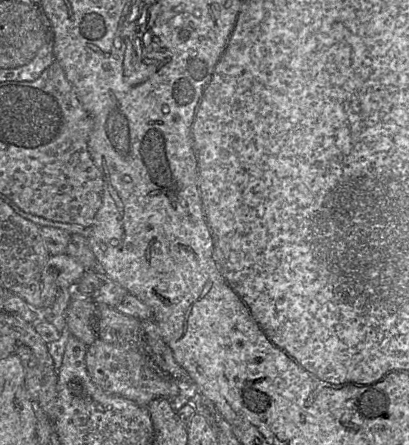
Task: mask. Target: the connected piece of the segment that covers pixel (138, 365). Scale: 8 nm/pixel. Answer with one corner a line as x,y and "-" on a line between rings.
99,337
88,346
85,363
92,381
105,392
122,396
143,407
147,407
156,398
165,398
172,402
184,390
182,384
165,374
138,350
108,343

